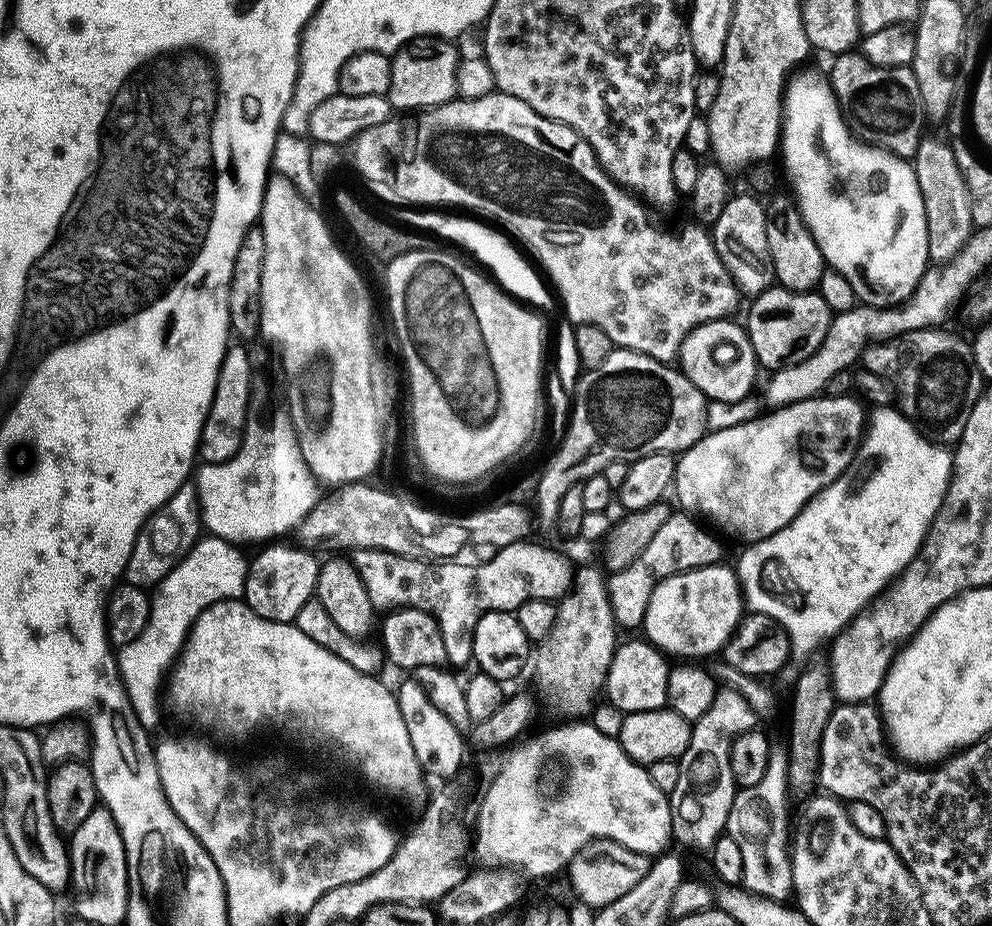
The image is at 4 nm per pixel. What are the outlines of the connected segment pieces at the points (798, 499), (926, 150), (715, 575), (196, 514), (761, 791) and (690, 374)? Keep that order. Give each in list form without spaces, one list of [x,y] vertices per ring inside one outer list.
[[[824,394],[777,407],[769,416],[764,414],[750,422],[742,422],[742,426],[709,431],[704,439],[679,453],[674,496],[676,492],[679,507],[689,514],[700,511],[701,517],[709,516],[718,527],[745,536],[745,541],[764,540],[785,528],[809,500],[848,469],[865,427],[866,408],[855,395]]]
[[[921,139],[914,157],[916,181],[922,194],[928,227],[928,259],[932,262],[947,262],[959,252],[974,231],[970,218],[970,206],[966,194],[966,182],[958,162],[954,162],[951,143],[940,140]]]
[[[718,563],[692,568],[688,572],[675,572],[656,583],[646,606],[642,632],[661,652],[669,657],[700,658],[696,656],[719,653],[727,644],[742,619],[742,593],[737,573],[724,567]]]
[[[191,483],[184,484],[173,496],[162,505],[145,524],[140,527],[138,538],[134,542],[134,550],[128,559],[126,569],[127,583],[145,590],[155,589],[161,584],[182,557],[195,546],[202,536],[200,505],[196,489]]]
[[[787,775],[763,776],[758,786],[737,788],[730,806],[726,834],[738,842],[742,850],[743,887],[755,896],[784,902],[793,895],[790,836],[788,840],[788,796],[790,789]]]
[[[732,318],[707,320],[690,330],[678,353],[678,367],[684,377],[694,382],[694,386],[698,386],[700,393],[708,397],[709,401],[717,400],[727,404],[749,396],[758,373],[756,355],[748,333],[741,325],[739,328]]]

